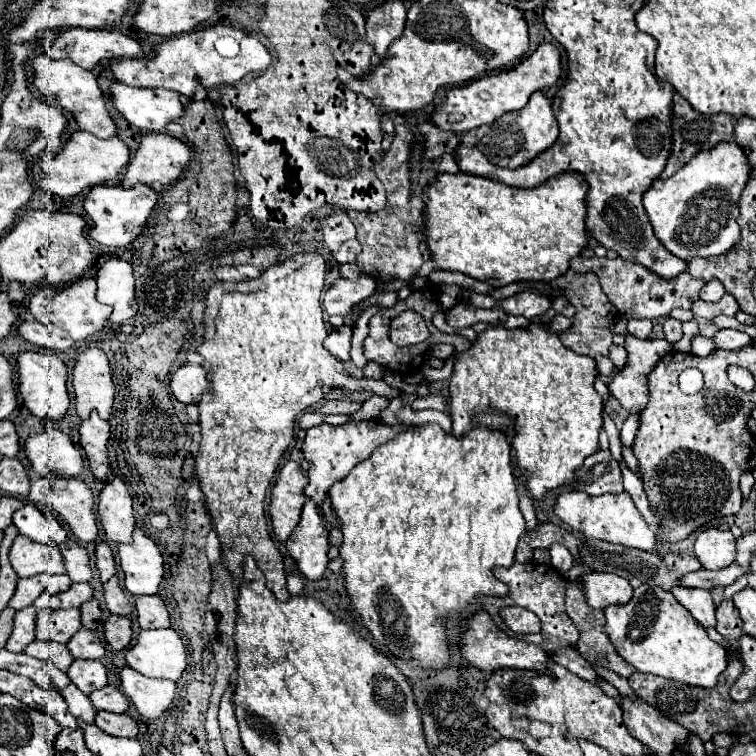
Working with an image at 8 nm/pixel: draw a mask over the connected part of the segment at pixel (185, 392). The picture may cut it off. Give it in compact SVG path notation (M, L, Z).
M185 364L177 368L169 382L173 396L183 404L197 404L201 392L205 392L207 386L209 386L207 372L197 364Z

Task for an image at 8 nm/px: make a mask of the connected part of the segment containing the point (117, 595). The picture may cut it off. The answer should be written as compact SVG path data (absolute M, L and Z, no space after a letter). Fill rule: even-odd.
M113 576L103 584L103 594L105 594L105 602L111 614L119 614L119 616L129 616L131 614L131 600L125 594L125 590L119 586L119 578Z

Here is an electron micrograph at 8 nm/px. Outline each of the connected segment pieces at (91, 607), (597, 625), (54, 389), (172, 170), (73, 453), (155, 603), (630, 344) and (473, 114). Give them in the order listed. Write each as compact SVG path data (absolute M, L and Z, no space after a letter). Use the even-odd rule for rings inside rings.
M91 598L91 600L87 600L79 610L81 610L81 624L83 624L85 628L89 628L89 630L95 630L97 624L99 624L99 620L101 620L99 602L97 602L95 598Z
M579 578L573 580L573 582L569 582L569 586L565 588L565 610L567 610L567 616L573 620L573 624L575 624L577 630L579 630L577 650L581 652L581 656L583 656L585 660L589 660L591 664L605 666L605 668L609 668L609 670L613 670L613 672L617 672L619 676L625 676L625 678L629 678L629 676L635 672L635 668L633 668L629 662L625 662L625 660L615 652L615 648L611 646L611 642L609 642L607 634L605 634L603 610L595 610L595 608L591 608L591 606L587 604Z
M21 352L17 356L17 394L23 402L23 406L39 418L53 418L59 420L65 416L69 408L69 396L67 396L67 366L57 354L47 352Z
M149 132L145 136L141 136L139 148L135 150L135 154L131 156L127 168L125 168L125 176L119 182L119 186L127 188L133 186L137 182L149 184L149 186L167 186L173 184L175 180L179 180L183 168L189 164L191 160L191 150L187 144L183 144L181 140L169 136L169 134L161 134L161 132Z
M45 430L25 440L25 456L37 476L79 476L83 470L83 456L61 430Z
M157 594L135 596L135 608L137 608L137 622L141 628L167 628L169 626L169 612Z
M625 334L625 350L629 354L625 368L621 368L611 384L609 392L619 400L619 404L631 414L641 414L647 404L647 374L655 364L671 350L667 340L639 340Z
M541 44L529 58L523 58L513 70L483 76L467 86L457 86L457 88L447 90L445 104L437 106L429 114L429 120L435 126L439 126L441 130L449 130L455 134L475 130L481 124L489 124L489 122L497 120L501 114L505 114L509 110L521 110L535 90L553 86L559 80L559 76L561 76L559 50L553 44ZM449 114L455 114L455 122L449 122Z

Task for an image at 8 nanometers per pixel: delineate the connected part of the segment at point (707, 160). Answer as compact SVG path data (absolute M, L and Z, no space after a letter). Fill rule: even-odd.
M735 140L719 142L719 144L713 146L711 150L705 150L705 152L701 152L701 154L695 154L695 158L691 158L691 162L687 162L687 164L685 164L677 174L673 174L671 178L667 178L667 180L655 180L653 186L651 186L651 188L645 192L645 196L643 196L643 206L645 206L645 210L647 210L647 216L649 216L651 224L653 224L655 236L663 242L663 246L665 246L671 254L679 256L681 260L695 258L695 256L707 256L707 258L709 258L709 256L719 256L719 254L723 254L723 250L729 250L731 246L735 246L735 238L739 238L739 224L737 224L735 218L739 216L739 198L741 198L743 186L747 184L749 176L751 176L751 166L749 166L747 154L745 154L745 150L743 150Z

